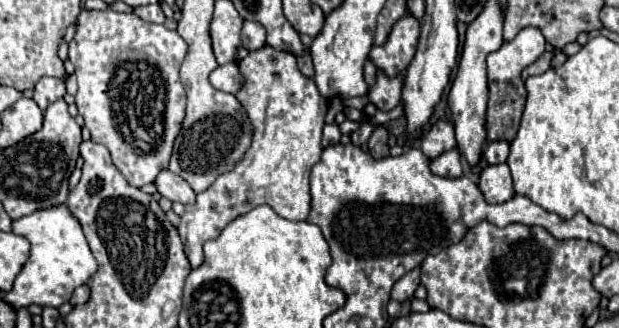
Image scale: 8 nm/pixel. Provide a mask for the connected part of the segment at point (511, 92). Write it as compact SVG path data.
M536 27L522 29L512 41L506 41L498 51L490 53L486 59L486 69L488 69L488 89L490 89L490 99L488 99L488 113L486 113L486 129L488 129L488 141L496 139L506 139L512 141L516 137L518 125L520 125L520 115L526 103L526 89L520 79L520 73L524 67L534 63L542 53L544 53L544 35Z

